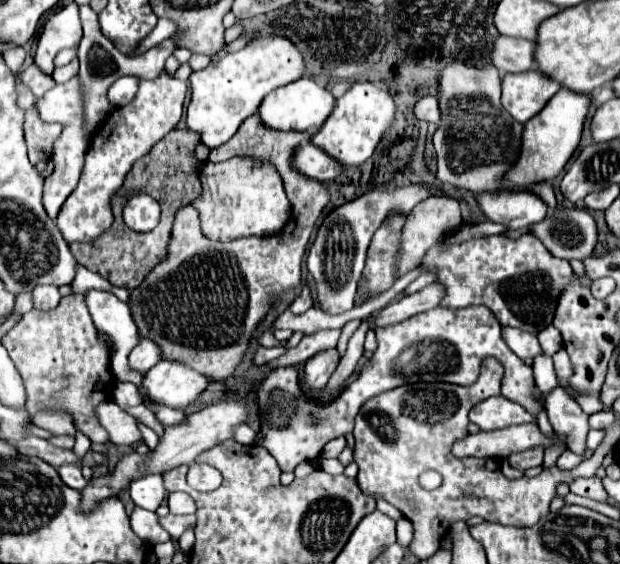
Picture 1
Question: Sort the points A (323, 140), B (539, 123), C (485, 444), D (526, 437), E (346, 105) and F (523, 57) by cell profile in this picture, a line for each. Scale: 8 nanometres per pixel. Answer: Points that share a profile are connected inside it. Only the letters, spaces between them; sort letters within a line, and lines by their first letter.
A E
B
C D
F

